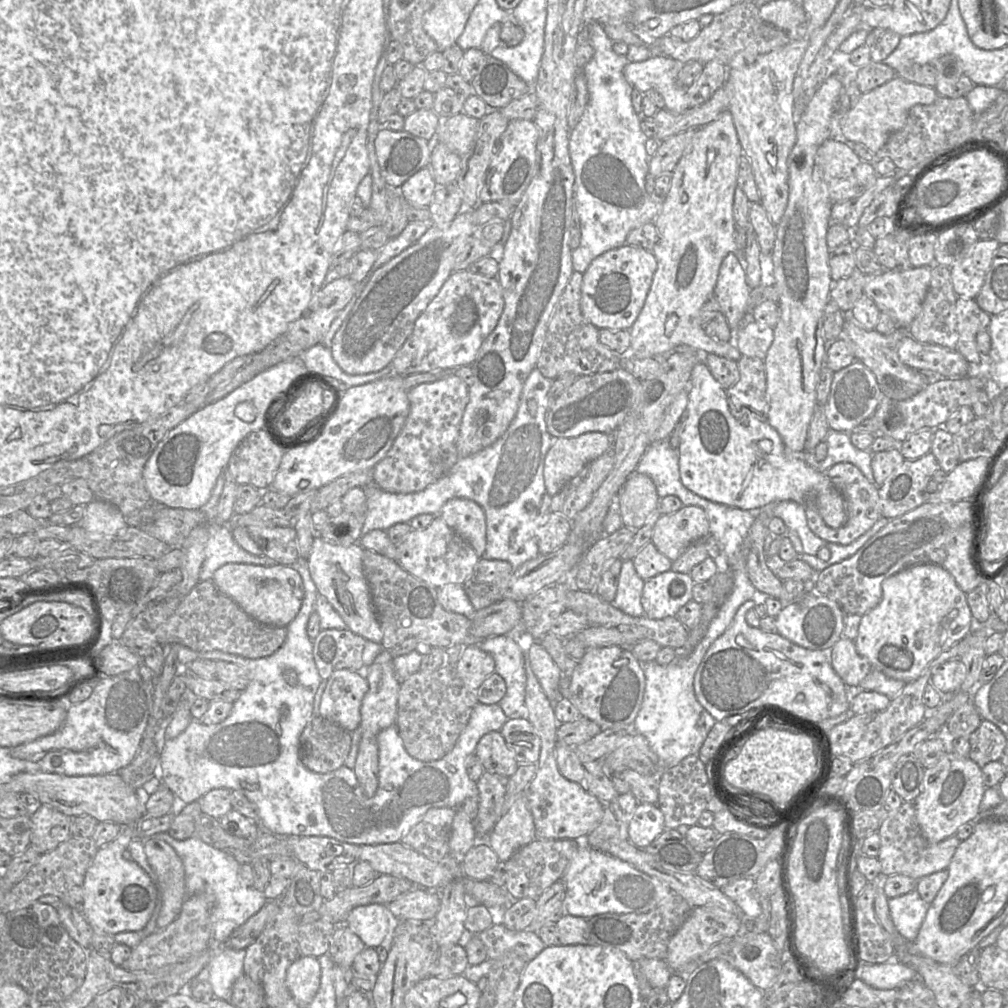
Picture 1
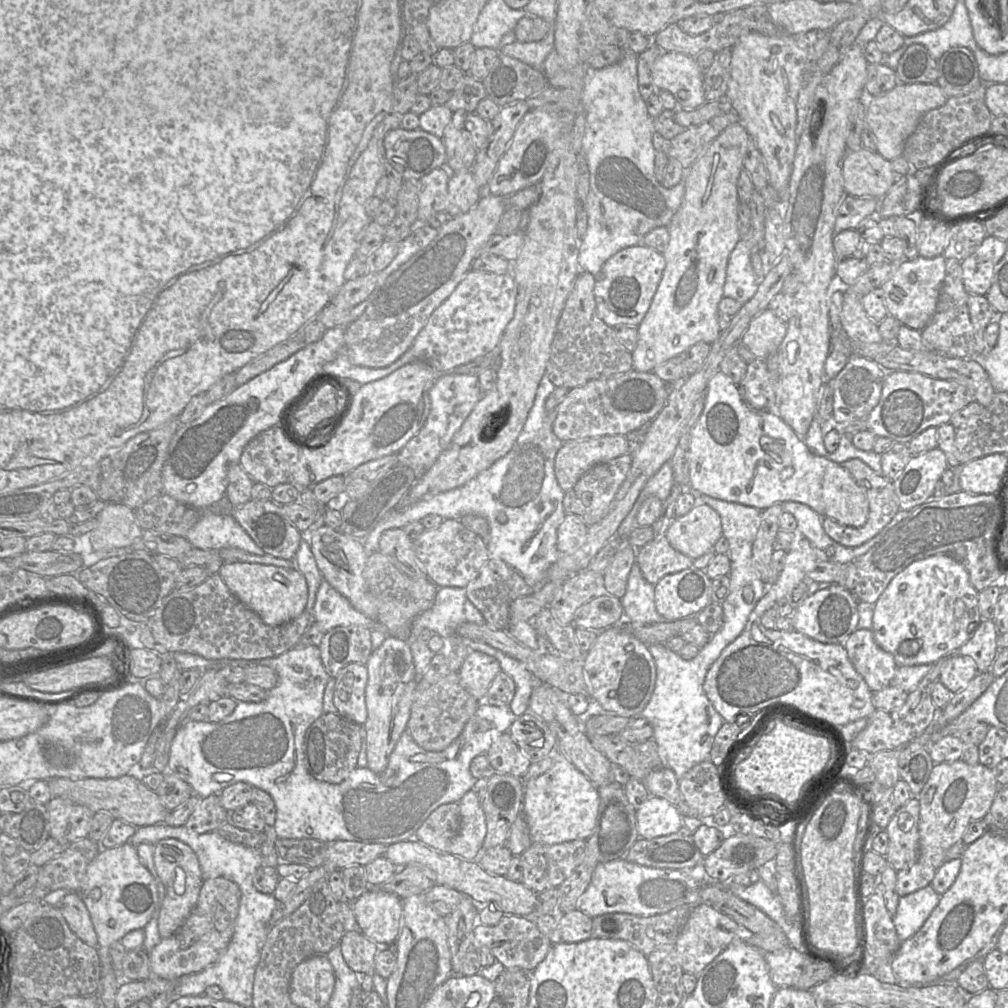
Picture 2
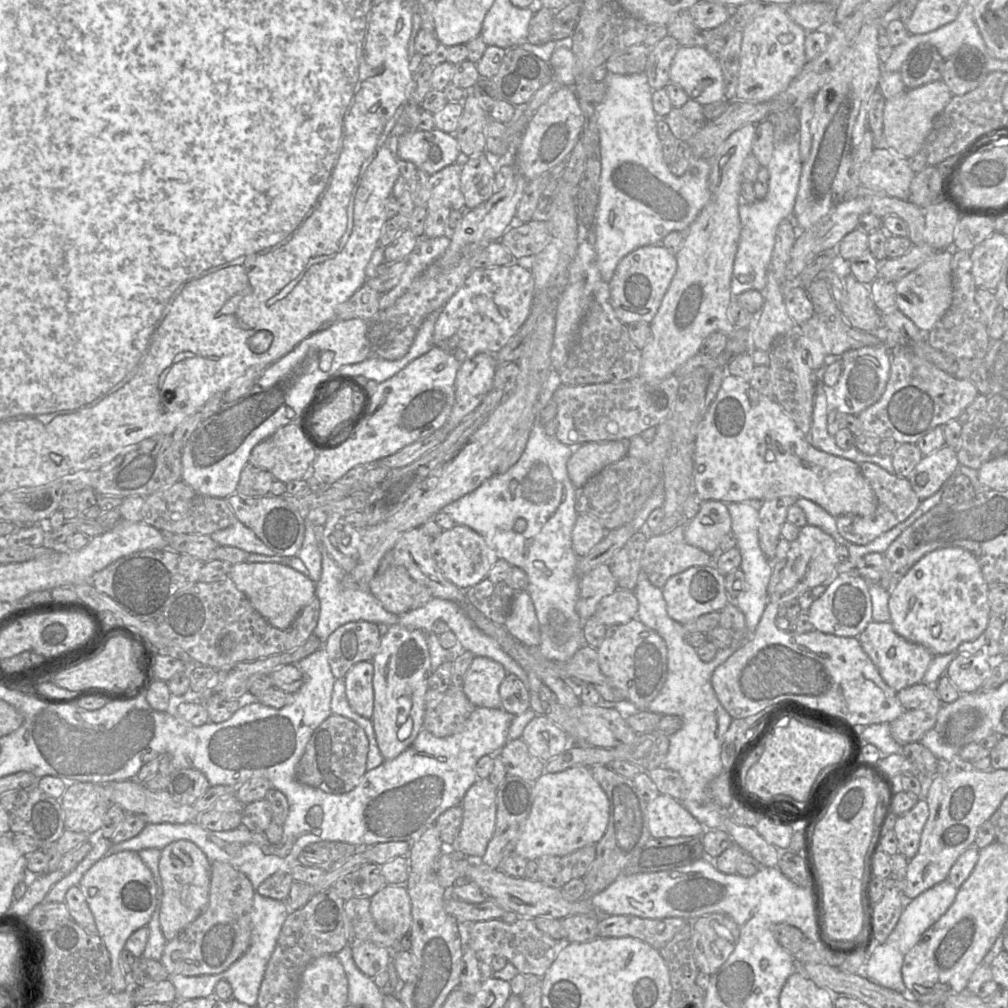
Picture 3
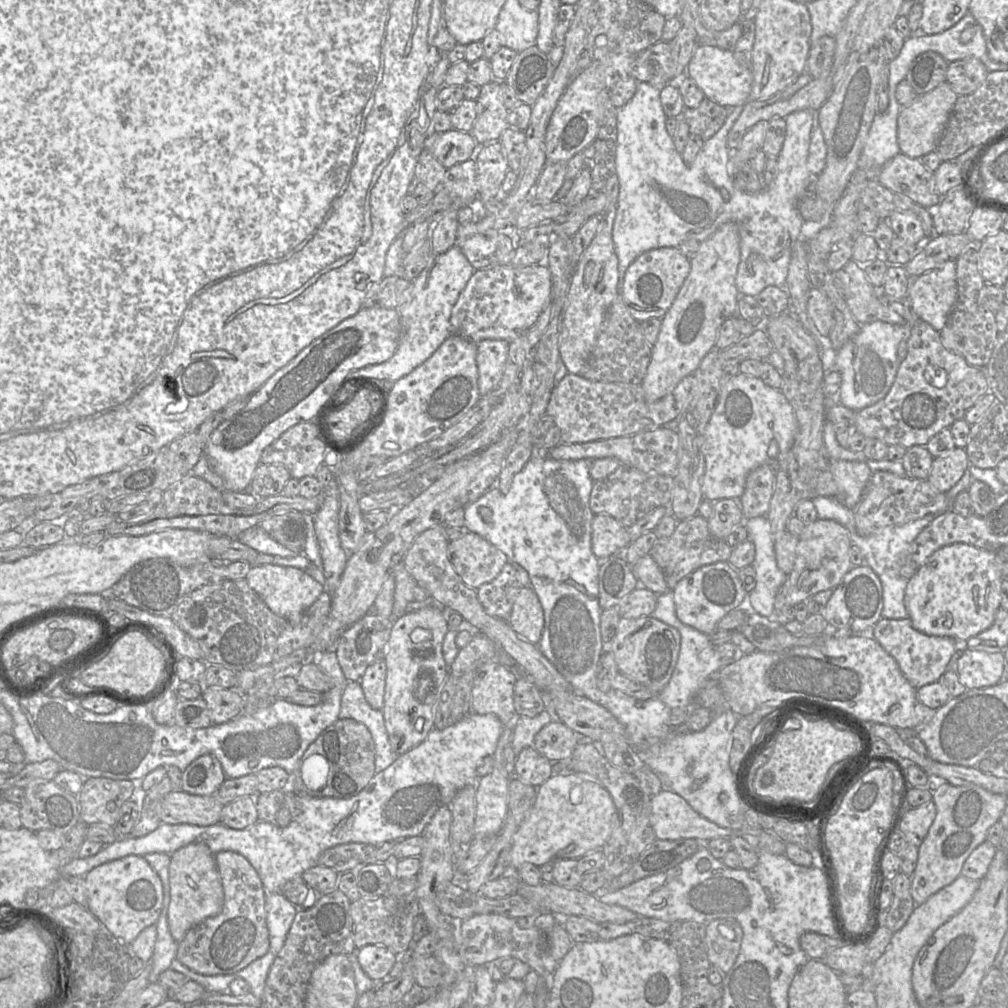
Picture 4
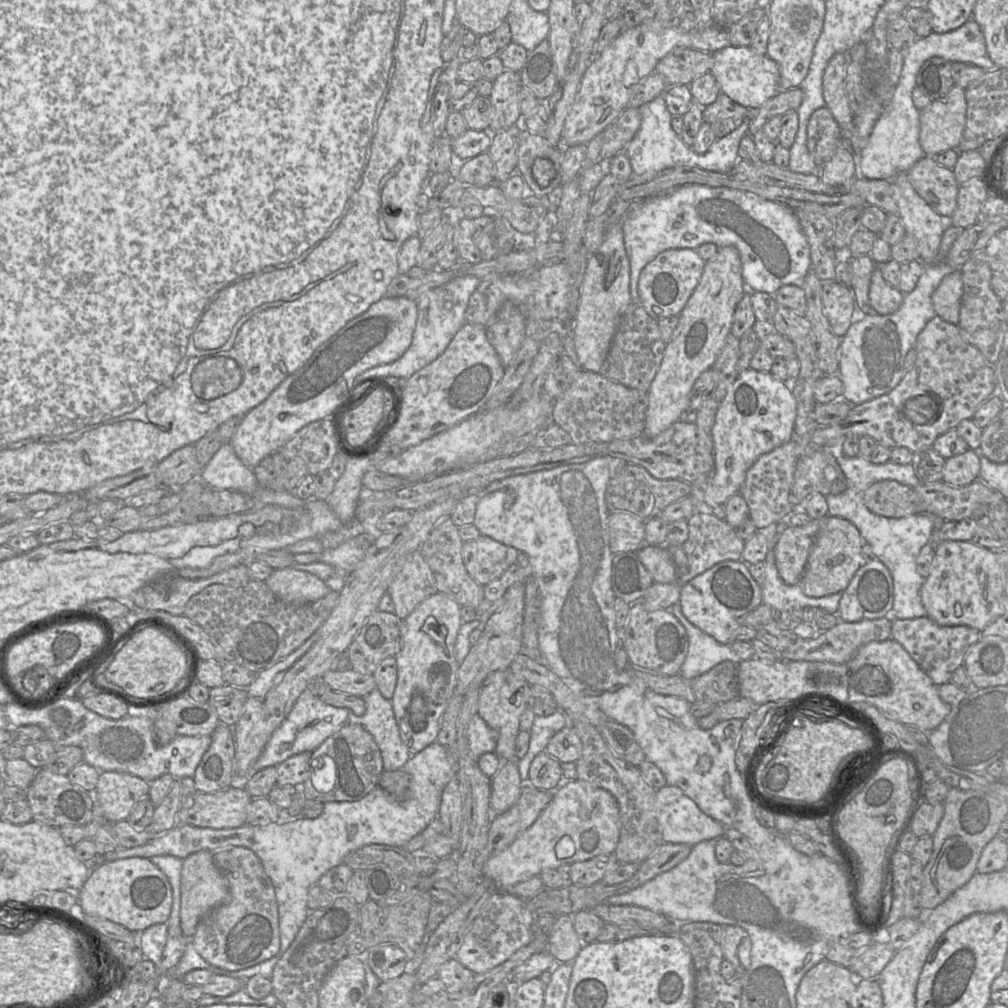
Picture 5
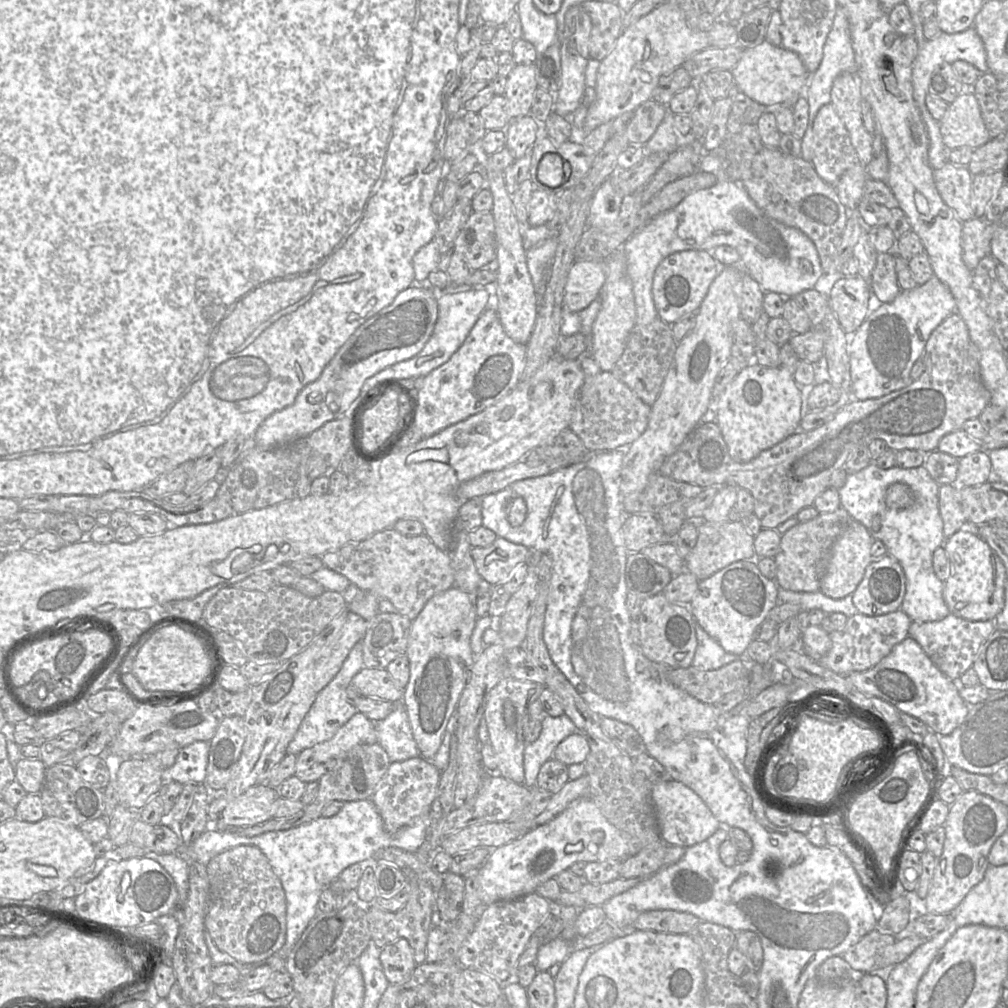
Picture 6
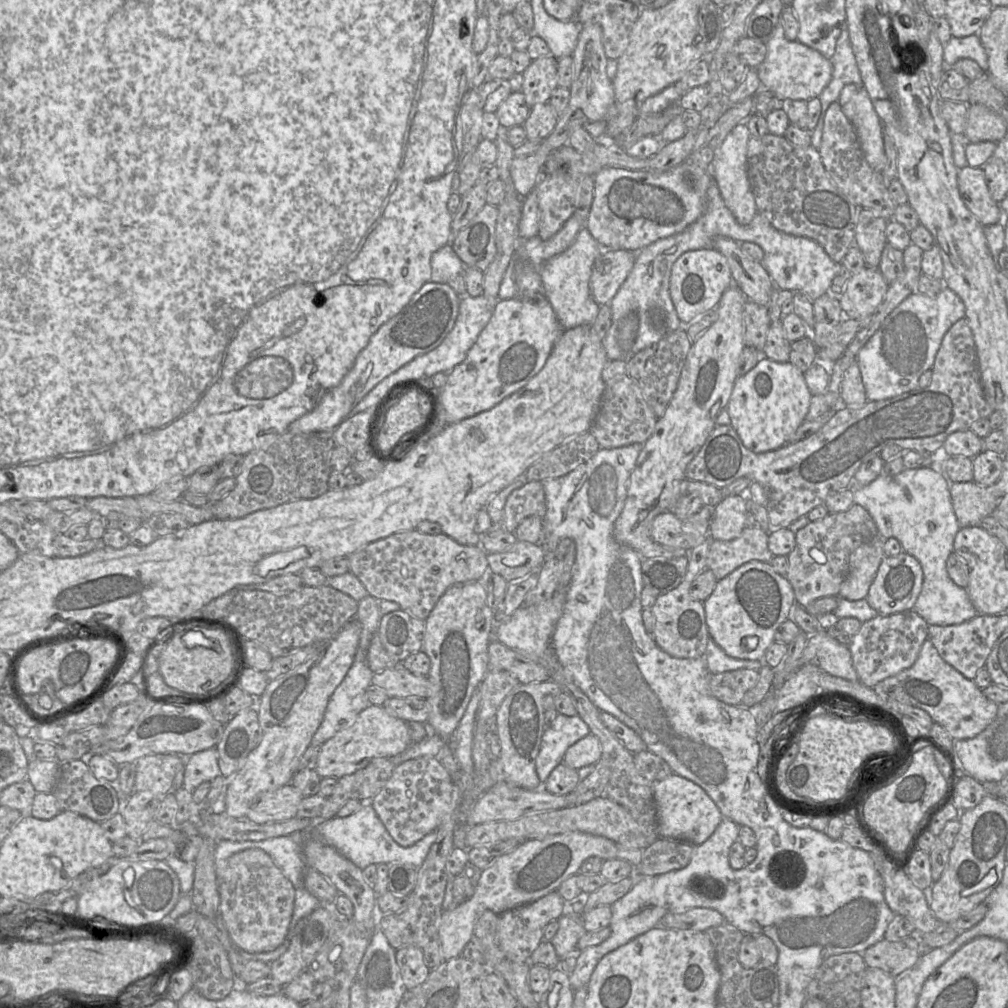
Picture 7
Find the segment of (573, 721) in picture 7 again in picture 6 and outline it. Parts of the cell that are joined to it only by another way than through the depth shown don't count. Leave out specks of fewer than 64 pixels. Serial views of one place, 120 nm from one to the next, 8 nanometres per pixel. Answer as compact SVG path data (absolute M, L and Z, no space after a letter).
M562 715L559 717L546 716L542 720L540 736L524 751L524 784L527 787L536 786L537 776L541 766L553 758L558 744L566 737L578 733L571 719Z

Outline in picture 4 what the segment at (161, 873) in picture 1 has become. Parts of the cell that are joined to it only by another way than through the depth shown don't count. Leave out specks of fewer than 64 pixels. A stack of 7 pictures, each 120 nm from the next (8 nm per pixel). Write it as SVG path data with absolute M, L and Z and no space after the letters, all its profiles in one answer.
M203 843L188 844L173 854L169 865L170 902L167 912L169 931L180 942L195 925L217 915L224 904L224 891L214 854Z

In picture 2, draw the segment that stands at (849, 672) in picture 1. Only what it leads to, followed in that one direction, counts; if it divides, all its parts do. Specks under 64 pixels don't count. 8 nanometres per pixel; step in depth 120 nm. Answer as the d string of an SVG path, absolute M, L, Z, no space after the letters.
M857 629L844 642L855 670L872 692L891 686L897 665L892 654L884 651L874 640L871 629Z

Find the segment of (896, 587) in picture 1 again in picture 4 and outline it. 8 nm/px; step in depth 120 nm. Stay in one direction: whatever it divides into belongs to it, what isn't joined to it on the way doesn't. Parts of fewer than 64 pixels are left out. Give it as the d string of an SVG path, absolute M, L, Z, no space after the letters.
M953 543L936 550L908 580L904 603L913 627L930 636L951 637L959 642L980 634L994 622L1000 608L1002 574L995 553L966 543Z

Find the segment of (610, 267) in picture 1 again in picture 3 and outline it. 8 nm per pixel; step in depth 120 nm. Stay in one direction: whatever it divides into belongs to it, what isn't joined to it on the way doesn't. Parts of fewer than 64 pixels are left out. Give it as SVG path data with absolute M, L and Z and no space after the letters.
M662 244L636 248L624 256L608 282L610 301L617 318L625 325L647 322L656 315L676 273L677 260Z

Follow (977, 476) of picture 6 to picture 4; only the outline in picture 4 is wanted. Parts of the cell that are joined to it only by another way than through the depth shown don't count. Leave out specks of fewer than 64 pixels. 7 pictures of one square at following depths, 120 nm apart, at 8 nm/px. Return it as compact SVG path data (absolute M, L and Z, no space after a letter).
M955 447L948 455L933 459L927 480L934 488L946 493L962 478L969 466L965 448Z

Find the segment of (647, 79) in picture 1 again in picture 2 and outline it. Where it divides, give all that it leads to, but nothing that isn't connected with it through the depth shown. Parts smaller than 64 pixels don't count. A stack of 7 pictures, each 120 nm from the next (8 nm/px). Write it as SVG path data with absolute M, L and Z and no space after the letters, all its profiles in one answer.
M666 52L655 60L651 78L659 90L667 90L674 96L678 109L693 110L706 103L703 73L704 71L698 66L695 57L679 52Z

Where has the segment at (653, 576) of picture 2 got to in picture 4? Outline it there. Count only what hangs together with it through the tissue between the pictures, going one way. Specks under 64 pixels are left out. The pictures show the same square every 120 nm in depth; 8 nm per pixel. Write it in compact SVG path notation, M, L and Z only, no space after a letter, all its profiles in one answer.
M697 514L678 522L671 536L658 537L649 554L662 570L667 585L672 590L681 579L700 567L726 562L732 550L725 540L717 539L710 533L707 519Z

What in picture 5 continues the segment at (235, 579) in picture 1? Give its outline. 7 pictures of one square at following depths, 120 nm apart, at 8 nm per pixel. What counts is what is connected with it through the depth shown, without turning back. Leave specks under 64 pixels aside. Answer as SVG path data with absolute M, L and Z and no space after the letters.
M293 568L274 569L265 583L287 604L305 604L323 598L329 587L319 577Z

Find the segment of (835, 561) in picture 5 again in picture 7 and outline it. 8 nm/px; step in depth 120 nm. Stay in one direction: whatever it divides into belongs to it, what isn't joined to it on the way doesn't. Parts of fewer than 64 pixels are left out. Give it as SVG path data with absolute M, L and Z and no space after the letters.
M876 536L858 546L849 557L846 578L840 586L838 596L847 600L866 598L877 570L883 560L883 544L886 539Z

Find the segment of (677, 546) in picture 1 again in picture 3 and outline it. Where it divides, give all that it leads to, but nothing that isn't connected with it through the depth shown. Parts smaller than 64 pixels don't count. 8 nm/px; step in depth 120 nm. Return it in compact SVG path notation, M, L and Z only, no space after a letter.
M705 501L693 519L685 524L685 541L716 556L722 538L731 531L731 517L724 502Z

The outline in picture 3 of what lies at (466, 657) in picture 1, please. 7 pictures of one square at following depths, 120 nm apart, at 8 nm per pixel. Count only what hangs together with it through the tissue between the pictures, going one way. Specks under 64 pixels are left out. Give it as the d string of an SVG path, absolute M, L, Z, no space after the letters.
M474 656L464 676L463 691L476 708L501 708L499 687L507 674L499 662Z

